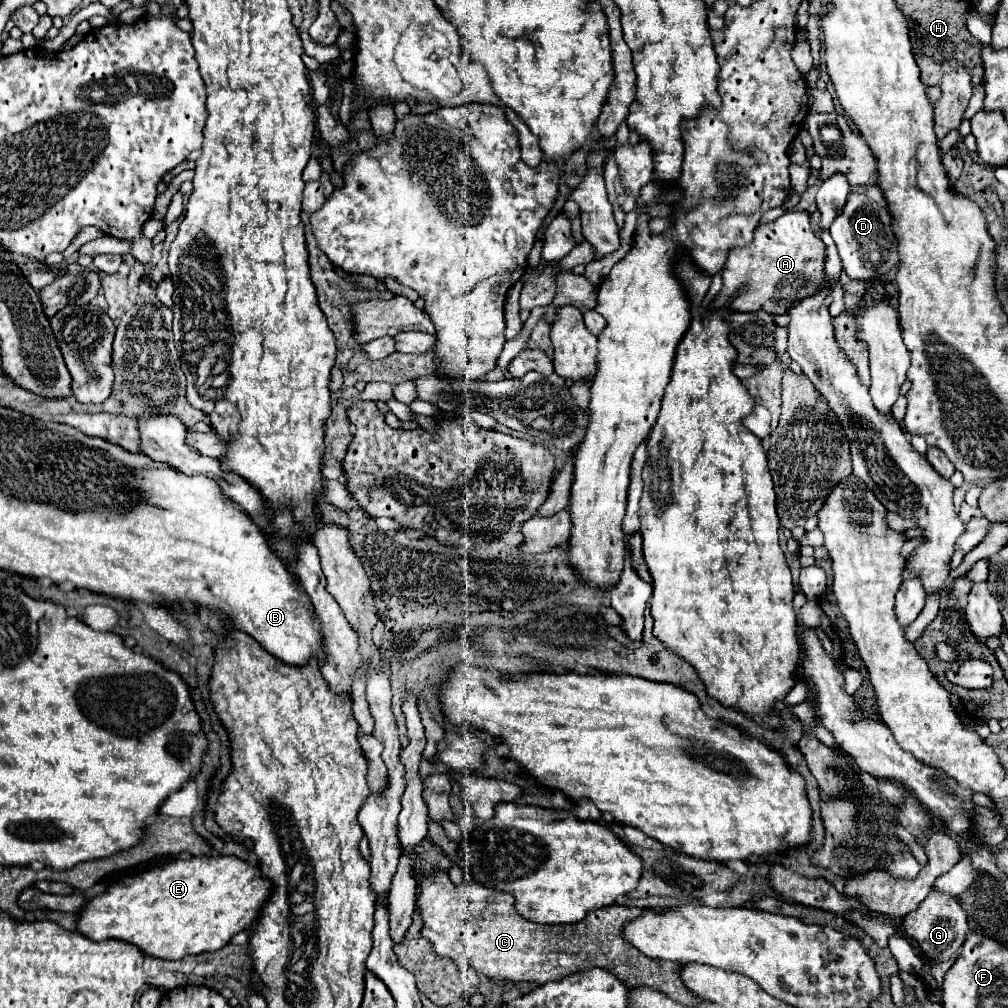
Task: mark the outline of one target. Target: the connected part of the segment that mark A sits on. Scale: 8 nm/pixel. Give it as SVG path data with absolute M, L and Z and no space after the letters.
M789 210L769 224L759 224L749 246L729 252L723 270L723 288L715 296L713 308L727 304L727 298L741 286L747 286L747 290L731 304L731 310L739 312L765 310L769 314L787 314L793 304L807 296L815 296L819 292L829 294L833 286L825 274L825 250L825 242L811 232L809 212Z

